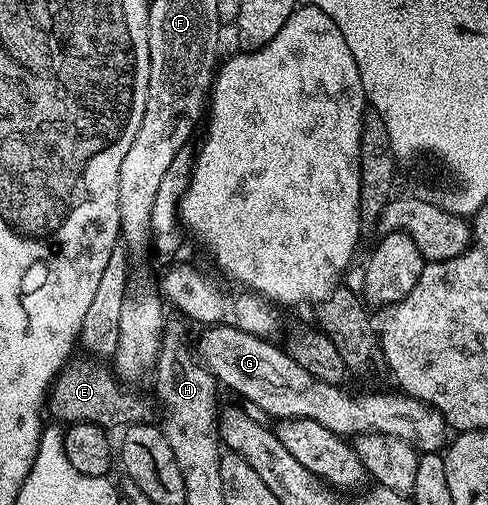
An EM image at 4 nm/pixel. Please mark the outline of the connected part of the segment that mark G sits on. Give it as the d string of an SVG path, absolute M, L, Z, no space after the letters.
M215 325L200 330L201 338L195 341L195 353L209 374L222 386L238 393L257 409L270 413L274 419L313 419L338 433L344 439L353 439L362 433L382 433L403 439L420 452L440 452L447 443L445 418L433 406L413 397L406 397L400 391L393 393L371 393L363 397L352 397L343 391L341 385L321 382L299 367L272 340L247 335L235 327Z

